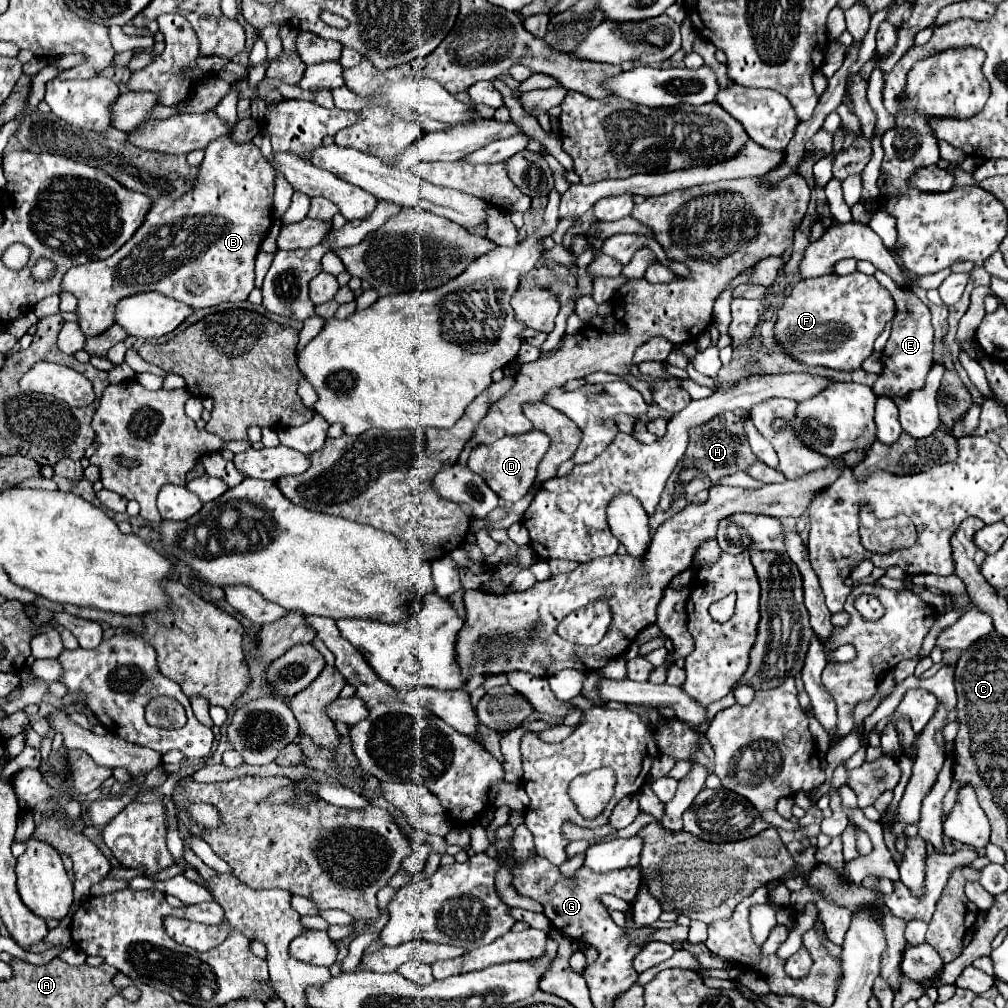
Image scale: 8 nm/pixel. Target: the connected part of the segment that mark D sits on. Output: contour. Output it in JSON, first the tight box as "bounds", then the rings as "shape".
{"bounds":[467,429,551,501],"shape":[[[533,429],[529,433],[521,433],[521,435],[511,435],[511,437],[503,437],[491,445],[475,445],[471,449],[467,467],[479,475],[483,475],[483,479],[487,481],[487,485],[505,501],[519,501],[527,495],[527,491],[531,489],[531,485],[535,483],[535,475],[537,475],[537,465],[541,463],[541,459],[545,457],[547,449],[549,449],[551,441],[547,439],[547,435],[543,435],[541,431]]]}

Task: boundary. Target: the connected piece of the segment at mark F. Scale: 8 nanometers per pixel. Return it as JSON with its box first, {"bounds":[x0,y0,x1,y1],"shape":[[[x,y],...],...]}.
{"bounds":[775,271,895,371],"shape":[[[859,271],[843,277],[829,273],[819,279],[803,279],[793,287],[779,309],[775,335],[787,353],[807,365],[853,371],[873,353],[873,341],[883,333],[893,315],[895,301],[875,277]]]}

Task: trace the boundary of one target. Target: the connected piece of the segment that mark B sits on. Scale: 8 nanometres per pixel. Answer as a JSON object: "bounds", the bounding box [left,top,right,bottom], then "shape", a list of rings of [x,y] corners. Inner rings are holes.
{"bounds":[63,135,275,335],"shape":[[[231,135],[215,139],[209,143],[209,155],[199,167],[197,179],[187,185],[185,195],[181,199],[173,199],[169,195],[159,195],[143,227],[135,231],[135,235],[111,257],[103,261],[91,261],[85,265],[71,267],[63,275],[63,291],[73,293],[79,299],[77,317],[79,327],[85,335],[99,335],[107,327],[111,327],[115,303],[123,297],[143,293],[143,291],[159,291],[167,297],[187,303],[193,309],[219,305],[225,301],[243,301],[249,297],[255,287],[255,257],[265,241],[271,225],[273,225],[273,193],[275,193],[275,169],[261,155],[259,147],[253,143],[237,145],[231,141]]]}

